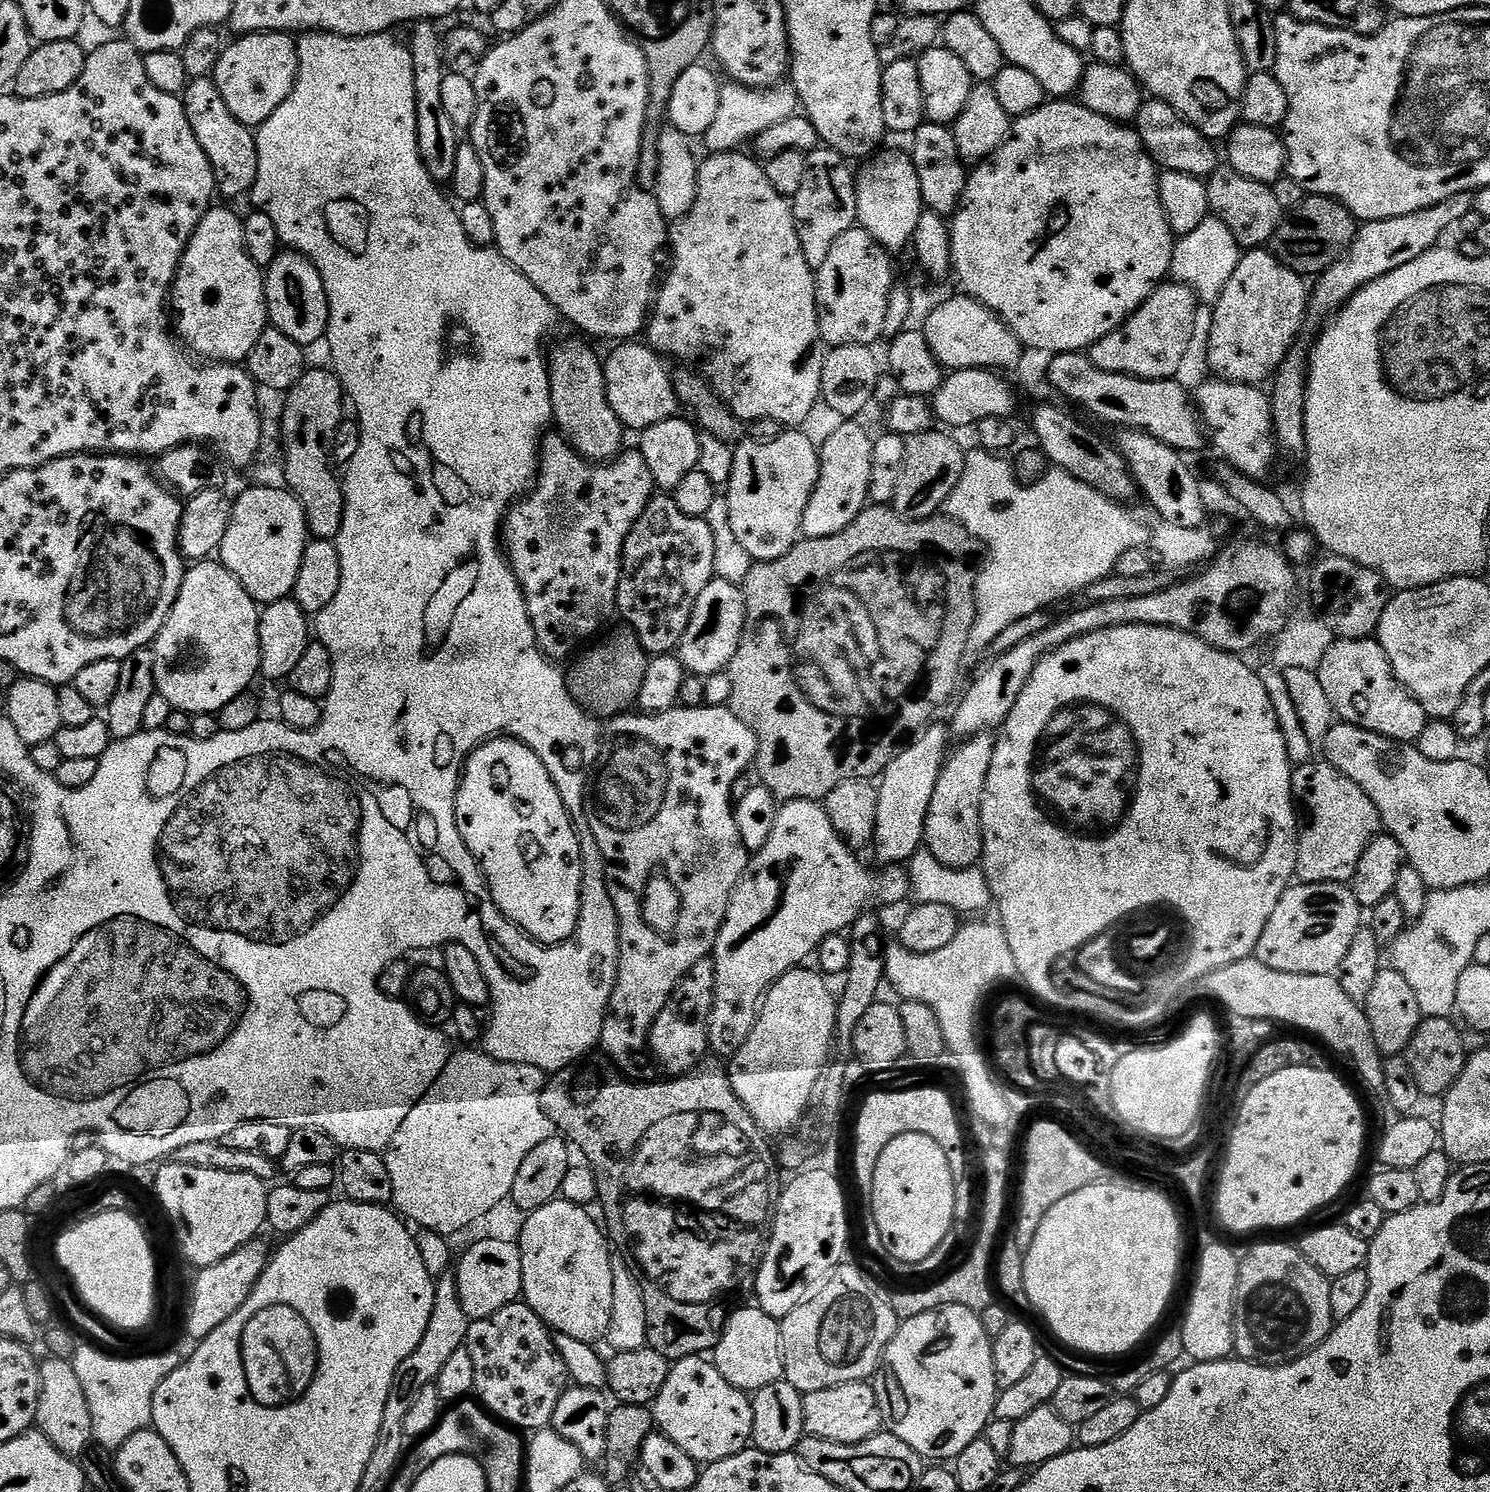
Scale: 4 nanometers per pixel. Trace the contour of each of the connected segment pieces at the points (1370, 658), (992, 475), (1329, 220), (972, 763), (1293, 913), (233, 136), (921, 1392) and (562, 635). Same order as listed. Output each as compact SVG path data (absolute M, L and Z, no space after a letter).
M1333 639L1318 669L1322 687L1330 698L1335 715L1345 724L1370 730L1379 736L1401 742L1416 742L1429 724L1428 715L1412 693L1404 688L1392 672L1379 640Z
M975 450L976 452L971 452L969 451L967 455L965 455L964 458L964 469L962 470L962 478L958 478L958 486L954 486L954 490L950 494L950 498L948 499L948 503L946 505L946 512L947 515L951 516L953 520L956 520L957 522L960 523L962 527L964 527L965 530L968 531L969 536L977 536L978 539L980 539L981 545L985 549L988 548L990 551L992 551L992 557L989 558L988 560L988 565L987 560L986 563L979 569L978 575L976 577L976 621L974 622L974 626L970 630L970 638L968 639L968 647L971 649L973 653L975 652L980 652L983 650L988 650L991 646L991 644L994 642L994 640L998 637L998 634L1002 632L1002 630L1009 629L1011 625L1014 624L1014 622L1019 622L1022 620L1022 618L1026 618L1027 615L1032 615L1035 612L1042 612L1048 609L1051 609L1052 606L1051 604L1056 604L1059 602L1059 600L1064 600L1067 598L1067 596L1072 596L1075 594L1075 592L1078 592L1078 594L1083 593L1086 588L1088 588L1092 583L1098 582L1100 579L1106 579L1107 576L1113 575L1116 571L1116 563L1118 562L1119 558L1122 557L1122 554L1124 554L1127 551L1134 550L1134 549L1143 549L1145 545L1149 543L1150 540L1150 528L1146 525L1143 524L1142 521L1139 520L1138 517L1135 516L1134 513L1131 512L1130 509L1128 509L1128 506L1125 506L1121 501L1119 500L1111 500L1110 498L1106 498L1106 494L1102 494L1098 490L1094 490L1090 486L1086 486L1086 482L1078 482L1078 478L1074 478L1070 474L1066 474L1065 472L1059 471L1059 470L1049 470L1043 475L1039 477L1040 480L1037 482L1037 484L1032 484L1027 488L1026 485L1024 484L1019 484L1018 481L1016 481L1016 476L1017 473L1014 471L1012 473L1012 468L1010 465L1007 464L1006 461L1004 461L1004 458L1001 458L999 455L986 452L983 450Z
M1305 195L1296 211L1281 219L1278 230L1272 235L1272 255L1305 278L1319 277L1335 260L1341 260L1354 242L1358 221L1346 205L1330 196Z
M973 736L959 746L961 748L956 753L953 751L944 761L926 814L923 843L943 867L975 868L984 855L984 835L980 821L982 798L986 790L986 778L990 774L990 762L994 762L996 736Z
M1293 883L1289 886L1282 898L1278 898L1278 906L1274 906L1274 914L1270 914L1270 918L1266 922L1266 930L1262 930L1262 938L1258 938L1258 946L1256 947L1254 956L1265 963L1270 970L1282 971L1286 974L1300 975L1333 975L1339 969L1342 958L1346 958L1346 950L1350 950L1350 942L1354 942L1354 938L1358 935L1362 927L1362 909L1360 903L1354 898L1351 887L1348 884L1301 884Z
M206 76L189 79L182 99L186 122L190 122L190 130L194 130L194 138L198 138L198 146L202 146L214 170L219 195L247 197L258 178L258 150L253 129L238 122L238 118L230 114L230 106L222 102L215 79Z
M946 1305L945 1308L938 1308L932 1312L918 1314L917 1317L903 1321L897 1327L892 1341L886 1346L884 1358L880 1361L879 1369L874 1377L874 1387L876 1389L878 1406L880 1407L880 1419L883 1427L891 1432L893 1436L897 1436L902 1442L906 1442L906 1446L910 1446L910 1450L914 1450L925 1461L936 1460L932 1462L944 1462L940 1460L945 1460L945 1462L951 1462L955 1460L958 1454L962 1454L962 1450L966 1450L966 1446L970 1446L970 1442L983 1437L984 1428L988 1425L988 1421L993 1419L996 1411L998 1389L996 1386L996 1375L994 1374L992 1342L993 1337L986 1334L979 1315L974 1310L967 1309L966 1306L962 1305Z
M555 435L543 437L536 479L527 495L509 508L504 517L502 547L524 592L538 646L549 660L561 662L567 661L581 645L591 641L611 618L612 612L614 616L617 611L616 595L620 563L624 561L624 543L634 522L638 522L642 510L646 510L652 501L657 487L650 466L646 466L646 458L642 458L639 450L624 450L615 460L593 462L585 460L563 435Z

